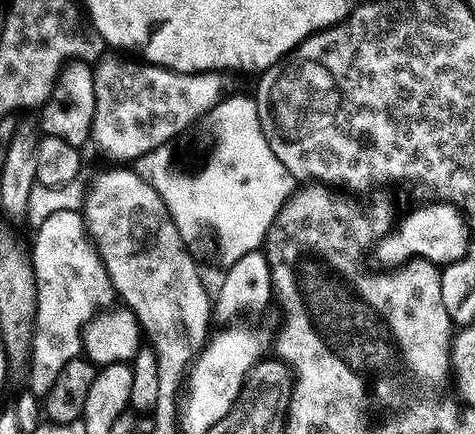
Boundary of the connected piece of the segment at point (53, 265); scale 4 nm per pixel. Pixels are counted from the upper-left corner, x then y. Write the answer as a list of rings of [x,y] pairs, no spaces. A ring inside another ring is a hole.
[[[57,211],[57,215],[49,215],[49,219],[45,219],[45,223],[41,223],[34,233],[35,246],[29,249],[29,256],[35,272],[37,311],[35,334],[31,340],[29,354],[29,389],[36,397],[42,399],[46,397],[49,387],[53,387],[57,375],[61,375],[61,367],[65,367],[65,363],[84,352],[84,330],[100,311],[106,311],[116,304],[117,294],[95,242],[87,232],[87,222],[84,221],[82,212]]]

